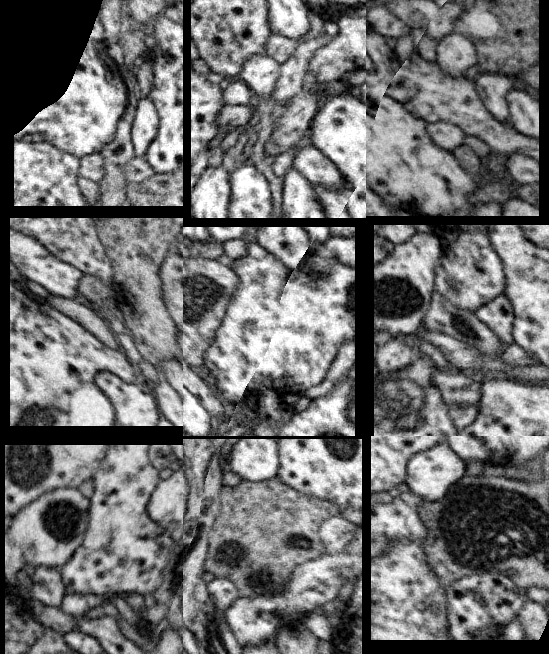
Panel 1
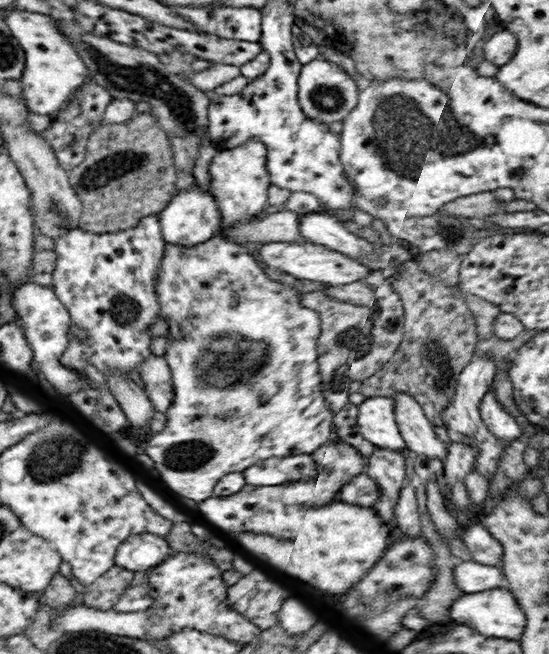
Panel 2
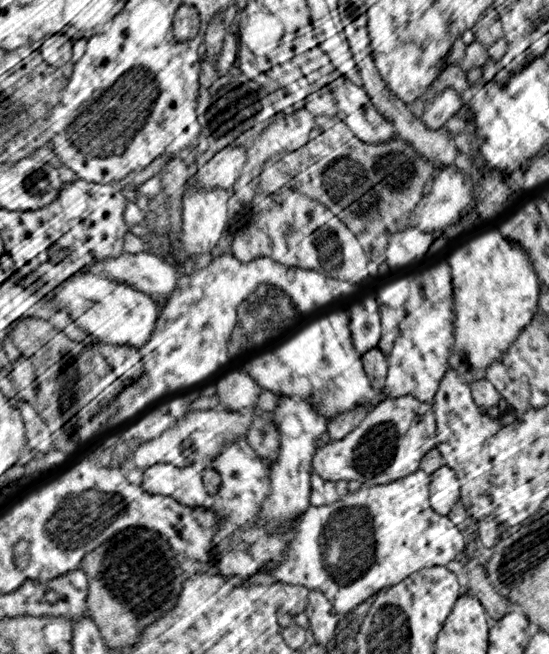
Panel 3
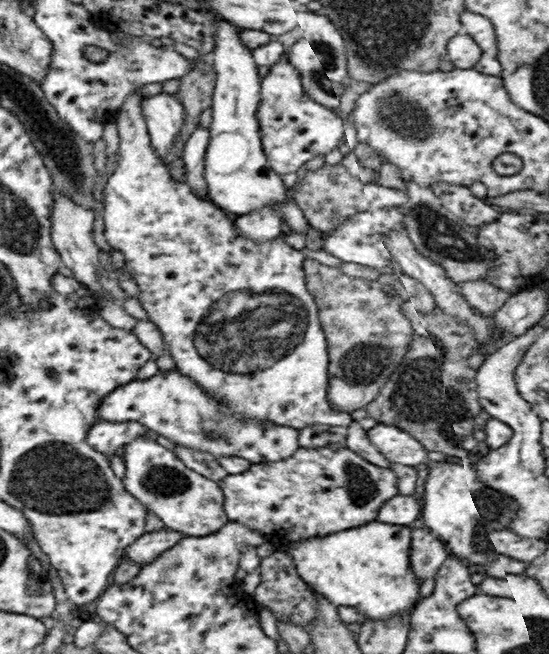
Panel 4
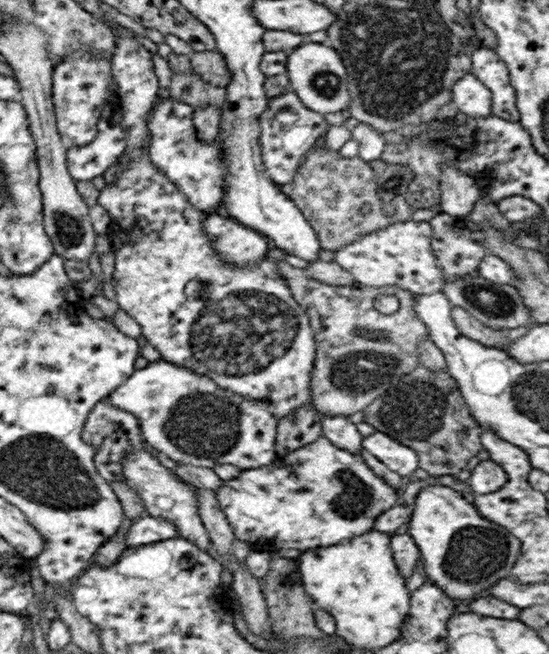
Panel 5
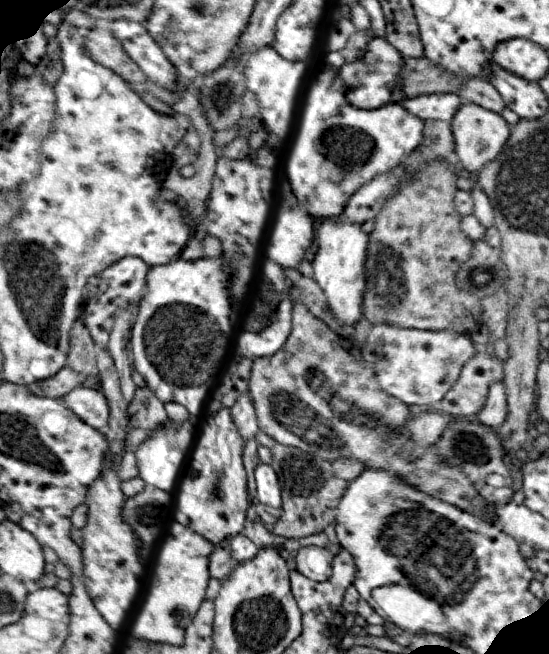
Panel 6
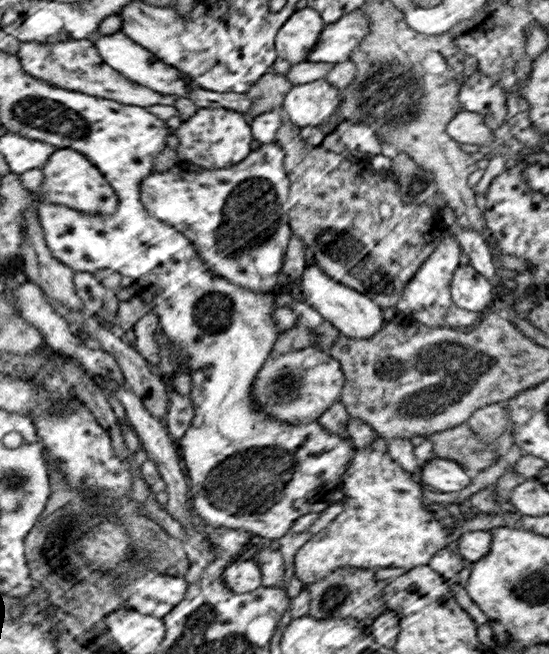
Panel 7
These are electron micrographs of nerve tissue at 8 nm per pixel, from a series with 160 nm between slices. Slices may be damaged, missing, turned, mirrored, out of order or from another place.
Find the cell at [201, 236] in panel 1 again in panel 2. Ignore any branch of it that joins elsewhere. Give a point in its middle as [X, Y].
[418, 434]

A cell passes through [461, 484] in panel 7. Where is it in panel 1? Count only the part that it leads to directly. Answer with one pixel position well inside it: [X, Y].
[248, 205]

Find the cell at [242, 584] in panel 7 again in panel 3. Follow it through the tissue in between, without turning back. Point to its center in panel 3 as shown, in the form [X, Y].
[445, 489]

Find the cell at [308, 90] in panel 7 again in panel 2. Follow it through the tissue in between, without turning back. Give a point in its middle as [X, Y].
[326, 93]

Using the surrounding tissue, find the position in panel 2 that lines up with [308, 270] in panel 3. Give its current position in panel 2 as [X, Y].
[320, 364]

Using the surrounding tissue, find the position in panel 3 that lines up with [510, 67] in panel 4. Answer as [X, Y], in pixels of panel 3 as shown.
[86, 14]

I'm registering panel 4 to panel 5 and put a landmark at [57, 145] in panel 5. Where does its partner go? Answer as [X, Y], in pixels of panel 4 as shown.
[54, 152]

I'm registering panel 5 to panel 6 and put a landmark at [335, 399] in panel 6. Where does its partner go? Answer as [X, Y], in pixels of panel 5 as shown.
[378, 331]

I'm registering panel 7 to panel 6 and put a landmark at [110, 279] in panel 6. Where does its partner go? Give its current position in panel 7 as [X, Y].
[150, 500]

